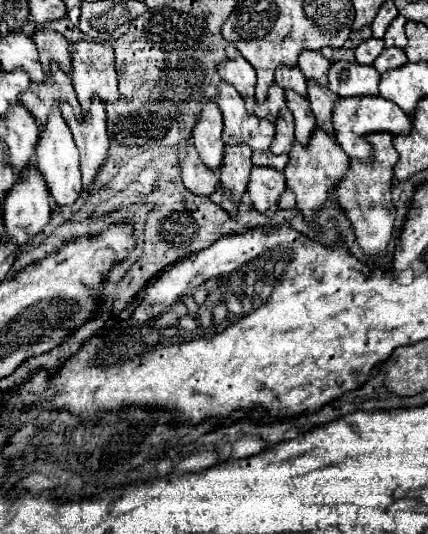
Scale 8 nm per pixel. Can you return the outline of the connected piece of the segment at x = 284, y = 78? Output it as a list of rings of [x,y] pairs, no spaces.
[[[278,67],[276,69],[276,83],[284,89],[294,89],[302,97],[306,97],[306,77],[302,75],[300,67]]]

